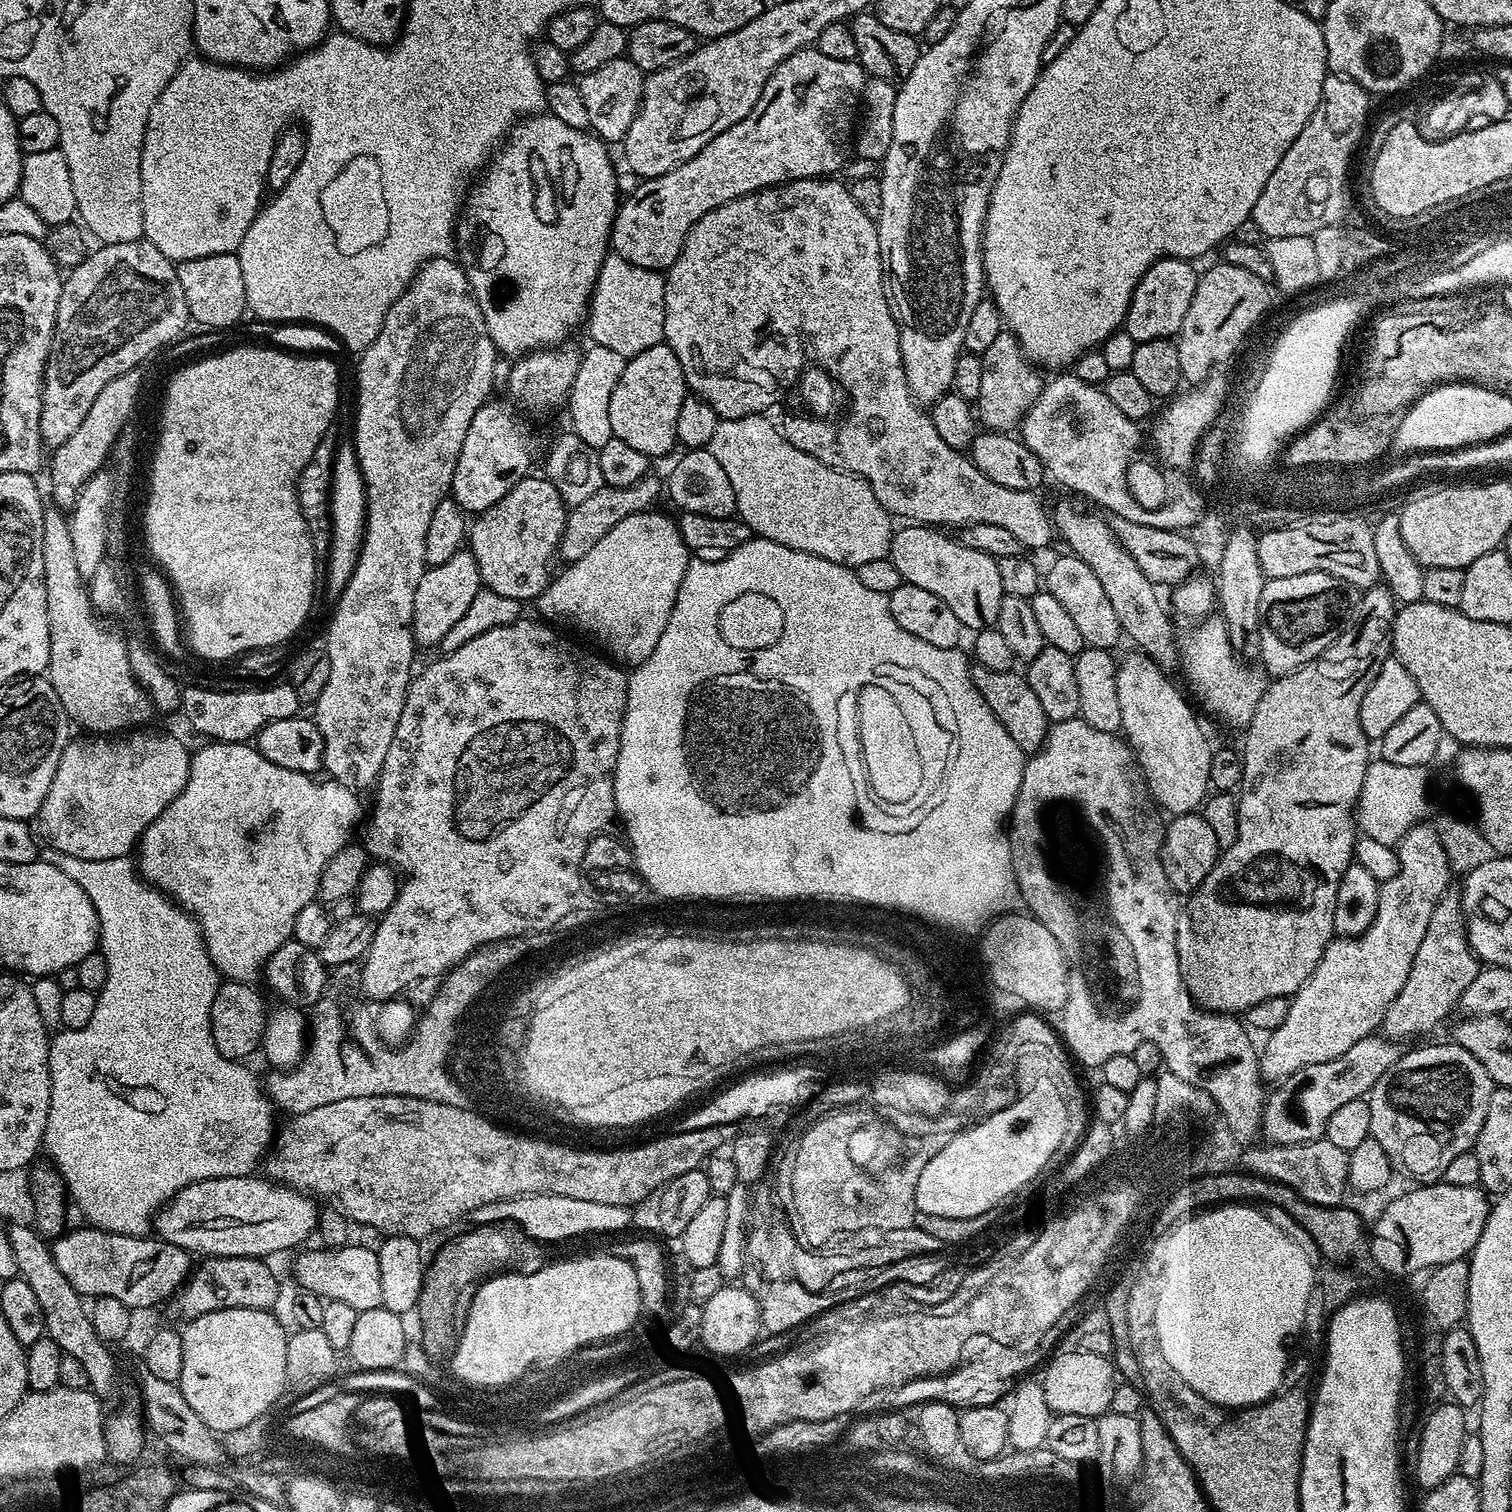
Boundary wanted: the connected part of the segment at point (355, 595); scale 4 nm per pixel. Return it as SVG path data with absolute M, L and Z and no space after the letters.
M439 256L427 260L421 268L416 269L408 287L401 296L392 301L390 310L382 322L382 330L378 330L378 338L370 342L366 351L359 353L360 369L356 372L356 440L354 447L360 469L364 475L364 491L368 494L368 518L364 529L364 545L360 548L360 557L354 566L354 574L344 587L344 593L335 601L336 613L328 624L328 644L326 651L330 658L330 679L326 682L326 690L314 702L314 719L318 730L322 730L324 743L323 771L331 779L345 784L347 788L361 790L375 785L380 777L382 762L386 762L386 750L390 750L390 741L394 738L394 730L398 726L398 718L402 718L402 706L408 693L408 685L412 683L414 667L412 655L418 652L418 645L412 636L412 619L414 618L414 590L418 590L418 582L426 567L426 529L430 526L430 514L434 514L434 506L445 499L446 490L451 489L454 478L454 466L458 466L458 454L462 454L462 442L466 438L466 430L470 430L470 422L474 422L474 414L483 404L487 404L492 392L492 379L496 376L496 359L498 353L488 333L486 322L482 318L482 310L472 293L470 282L464 269L455 259Z

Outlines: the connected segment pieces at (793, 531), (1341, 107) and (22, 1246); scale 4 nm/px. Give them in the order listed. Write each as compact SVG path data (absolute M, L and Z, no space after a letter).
M757 414L720 420L714 436L707 444L707 450L714 454L714 458L718 458L722 470L726 470L734 486L736 516L759 539L778 542L782 546L790 546L790 550L814 554L818 558L826 558L826 562L841 564L853 570L862 566L862 562L874 562L877 558L887 557L892 545L894 520L882 502L878 502L867 480L853 476L850 472L839 472L818 462L818 458L798 450L767 416Z
M1335 74L1326 77L1322 98L1314 114L1310 114L1310 122L1302 126L1302 134L1282 154L1282 162L1278 162L1258 202L1254 202L1252 220L1264 238L1312 237L1322 226L1343 221L1344 203L1348 200L1348 167L1353 167L1354 157L1365 139L1370 124L1368 107L1372 103L1373 97L1358 82Z
M27 1224L7 1225L10 1246L14 1249L14 1258L18 1264L19 1277L33 1289L37 1301L41 1305L45 1333L52 1341L57 1342L59 1348L85 1367L89 1391L95 1393L101 1401L108 1401L117 1388L118 1368L113 1354L107 1349L107 1343L94 1330L91 1315L87 1310L83 1297L70 1285L62 1275L62 1270L54 1262L49 1243Z

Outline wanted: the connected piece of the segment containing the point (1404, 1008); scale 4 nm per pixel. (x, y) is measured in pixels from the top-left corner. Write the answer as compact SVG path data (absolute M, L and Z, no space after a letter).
M1449 890L1444 897L1434 906L1434 914L1430 914L1430 926L1426 926L1426 934L1422 943L1418 945L1418 954L1414 954L1414 966L1410 966L1410 974L1406 978L1406 986L1390 1002L1390 1006L1384 1015L1382 1032L1389 1040L1405 1042L1411 1036L1420 1036L1431 1028L1436 1028L1459 1005L1462 994L1474 978L1478 978L1482 964L1472 953L1472 947L1468 945L1468 934L1464 930L1464 907L1460 905L1460 893Z

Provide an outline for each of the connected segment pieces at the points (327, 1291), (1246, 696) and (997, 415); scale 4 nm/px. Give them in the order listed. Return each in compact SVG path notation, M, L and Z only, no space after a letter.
M352 1242L346 1248L319 1251L301 1251L296 1260L296 1280L303 1291L313 1292L325 1301L344 1302L358 1313L381 1307L382 1270L378 1270L378 1251L375 1247L363 1248Z
M1209 618L1201 620L1188 632L1188 637L1178 644L1178 664L1184 667L1192 688L1229 724L1232 728L1247 729L1250 718L1254 718L1254 706L1262 698L1266 687L1266 676L1263 671L1255 672L1252 666L1241 660L1232 651L1228 641L1228 631L1223 619Z
M1002 330L998 338L994 338L980 361L982 387L978 389L978 398L974 401L974 411L979 423L993 432L1011 433L1023 421L1030 406L1034 406L1038 394L1045 386L1045 377L1040 377L1041 369L1029 360L1016 335L1007 330Z

